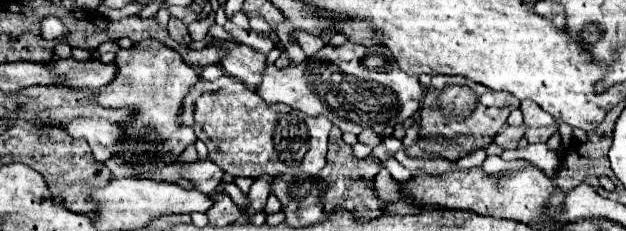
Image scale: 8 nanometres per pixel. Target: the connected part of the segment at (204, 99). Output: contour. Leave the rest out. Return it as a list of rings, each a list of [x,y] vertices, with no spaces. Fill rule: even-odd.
[[[224,75],[216,81],[198,79],[184,99],[182,123],[190,125],[208,147],[208,157],[232,177],[260,177],[306,173],[316,175],[326,165],[326,145],[332,123],[326,117],[308,117],[288,105],[264,103],[256,91]]]

